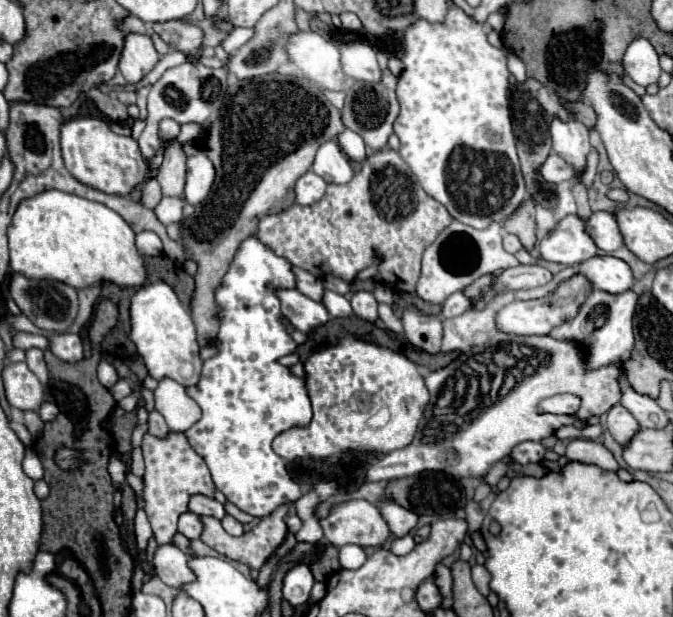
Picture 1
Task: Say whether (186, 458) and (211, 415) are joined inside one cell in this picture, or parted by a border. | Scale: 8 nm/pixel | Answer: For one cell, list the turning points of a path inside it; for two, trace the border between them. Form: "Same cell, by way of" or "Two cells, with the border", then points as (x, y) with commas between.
Two cells, with the border (185, 433), (190, 446), (194, 448), (208, 465), (208, 470), (210, 470), (217, 490)

